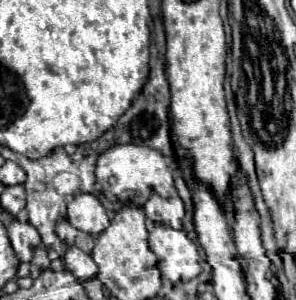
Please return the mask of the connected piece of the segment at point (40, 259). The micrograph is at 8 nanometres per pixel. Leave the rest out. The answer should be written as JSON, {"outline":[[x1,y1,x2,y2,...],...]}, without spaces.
{"outline":[[40,244,40,246,36,246,34,258,32,258,32,262,30,262,30,276,32,276,32,278,38,278,40,272,46,270,46,268,50,268,50,258,48,258,46,248]]}

